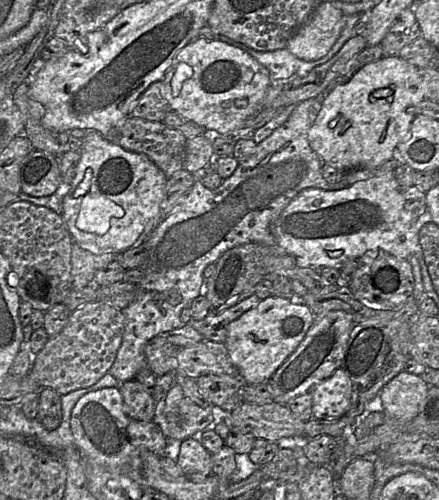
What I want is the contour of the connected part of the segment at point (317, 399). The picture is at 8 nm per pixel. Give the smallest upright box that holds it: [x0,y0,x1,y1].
[311,368,352,420]

